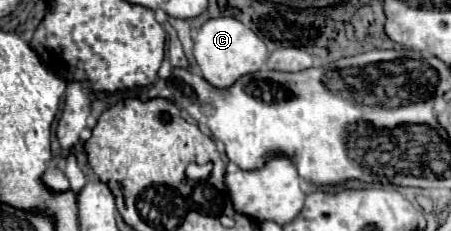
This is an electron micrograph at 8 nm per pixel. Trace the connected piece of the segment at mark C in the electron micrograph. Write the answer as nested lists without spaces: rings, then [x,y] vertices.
[[[219,17],[219,19],[209,19],[201,25],[201,29],[195,37],[193,55],[197,59],[203,79],[207,79],[217,89],[227,89],[239,77],[261,71],[263,65],[267,63],[269,51],[267,51],[265,43],[251,29],[247,29],[241,21],[237,21],[233,17]]]

